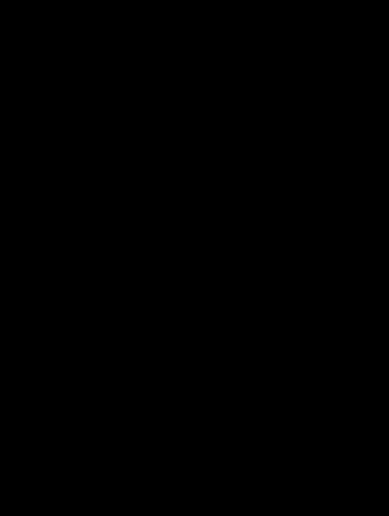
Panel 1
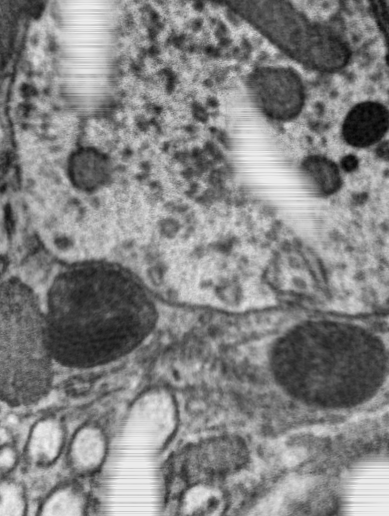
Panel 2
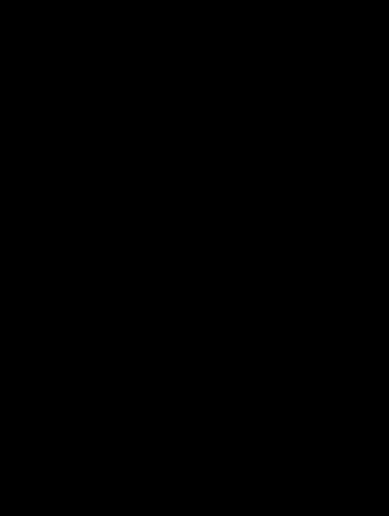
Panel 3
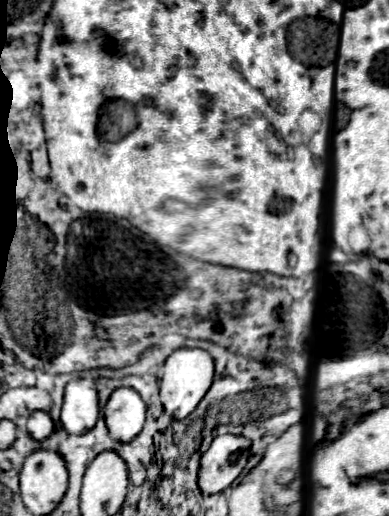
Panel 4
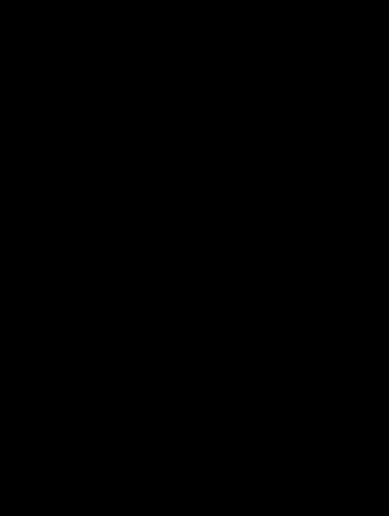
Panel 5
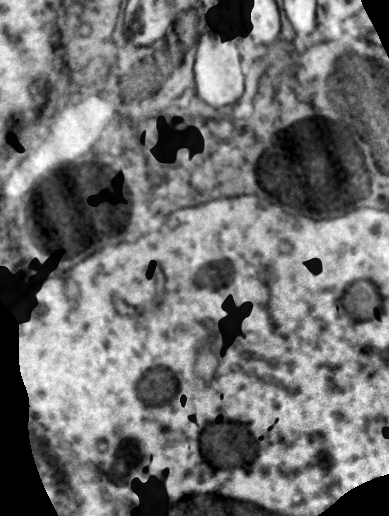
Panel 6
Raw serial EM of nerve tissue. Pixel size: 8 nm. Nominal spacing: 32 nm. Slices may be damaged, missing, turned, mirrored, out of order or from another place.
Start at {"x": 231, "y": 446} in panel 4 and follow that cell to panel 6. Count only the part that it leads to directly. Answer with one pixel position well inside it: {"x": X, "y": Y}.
{"x": 150, "y": 9}

